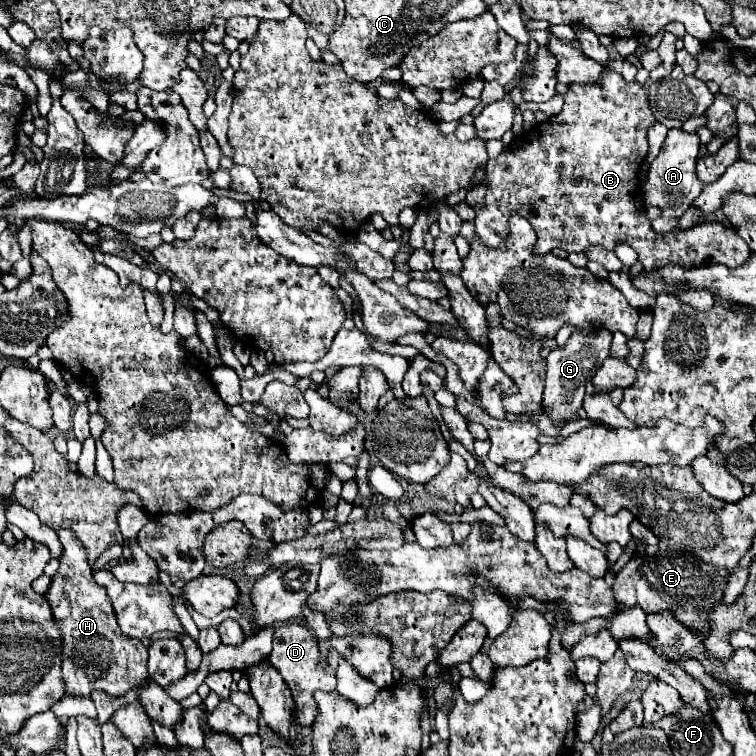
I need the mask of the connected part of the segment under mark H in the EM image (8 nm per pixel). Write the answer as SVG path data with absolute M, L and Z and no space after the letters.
M56 531L62 543L60 569L52 577L46 591L46 599L52 607L54 623L62 635L62 679L66 685L66 695L72 697L92 697L92 691L104 691L110 697L124 697L130 689L144 685L148 679L148 649L138 639L122 635L112 603L94 579L88 565L84 545L76 541L72 531Z

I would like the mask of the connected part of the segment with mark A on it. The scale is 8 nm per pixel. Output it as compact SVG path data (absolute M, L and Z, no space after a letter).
M670 129L658 157L652 161L652 167L648 171L648 181L642 187L644 201L660 207L662 217L666 219L680 219L684 211L692 205L696 195L700 195L700 191L704 189L704 183L700 183L696 175L698 149L700 149L700 139L696 133L686 133L682 129Z

